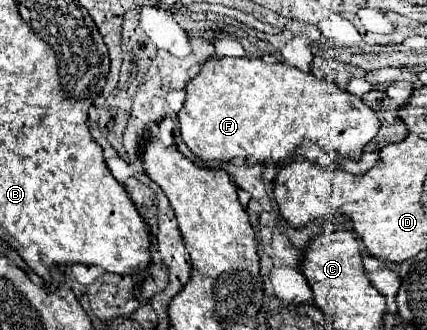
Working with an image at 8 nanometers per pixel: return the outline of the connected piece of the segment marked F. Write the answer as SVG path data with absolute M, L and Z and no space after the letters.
M209 58L199 74L187 82L185 90L185 106L177 112L181 138L187 148L205 162L233 160L239 156L253 158L261 164L279 164L295 154L301 140L313 140L327 150L337 150L341 156L357 160L363 154L363 146L371 142L381 128L379 118L361 98L285 62L267 64L261 58Z

